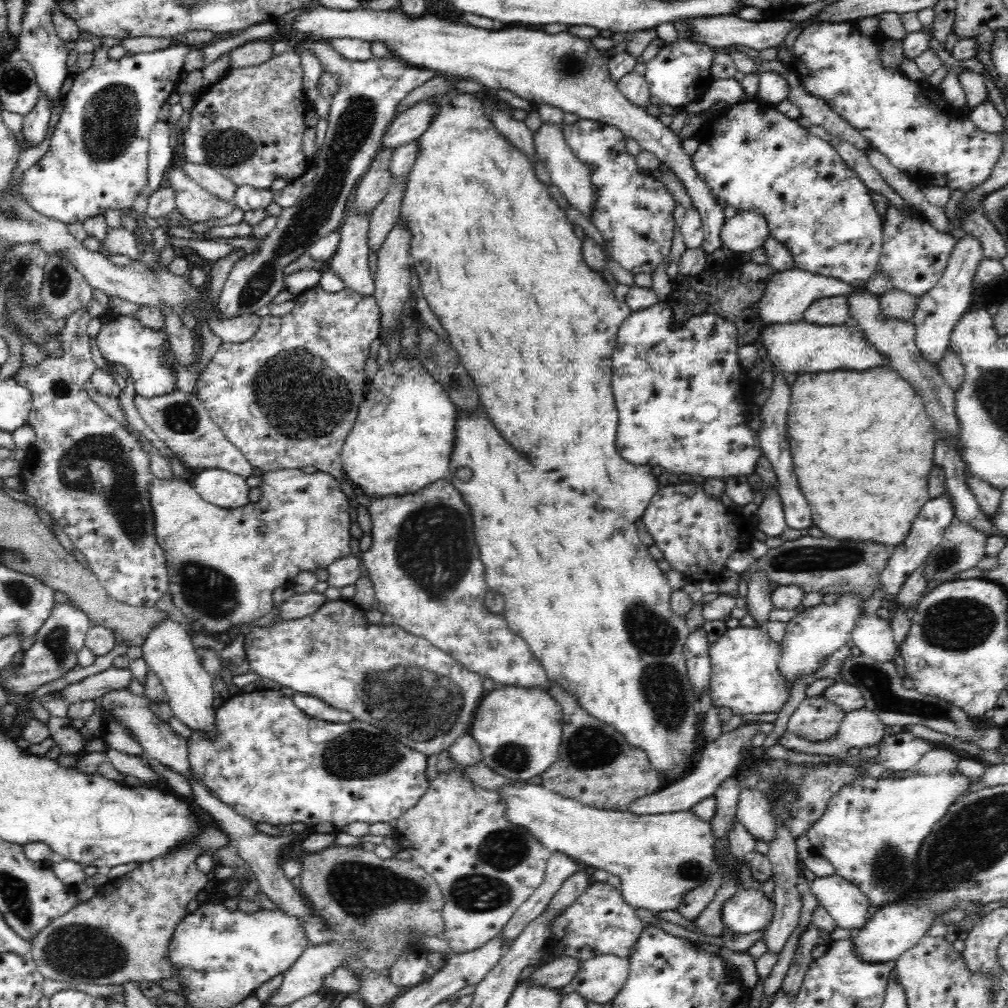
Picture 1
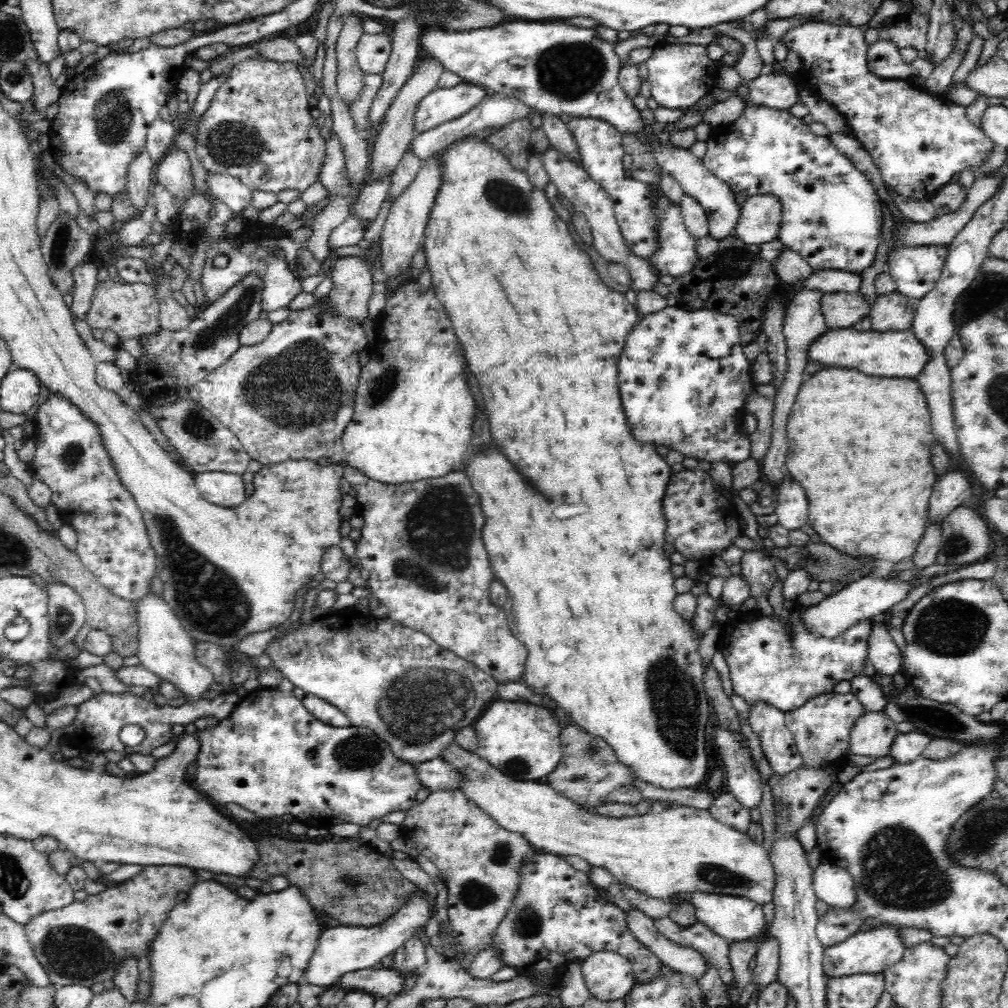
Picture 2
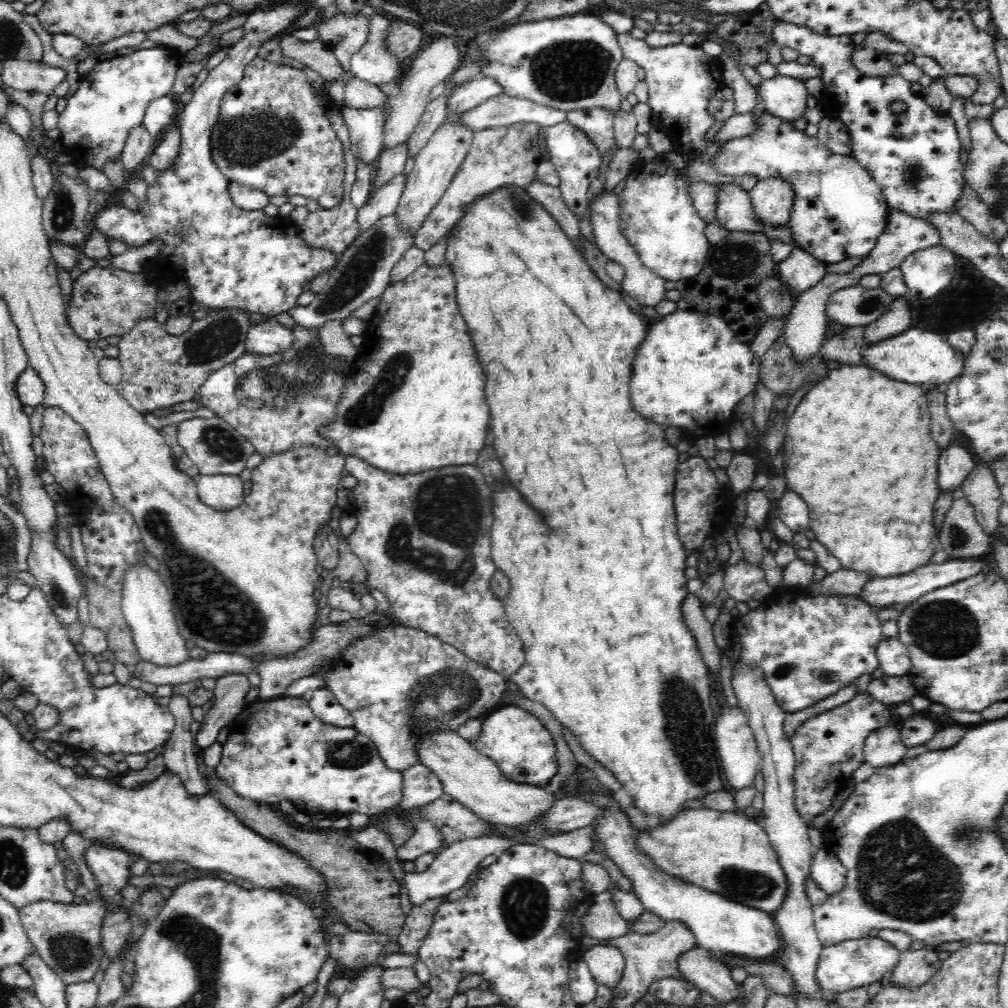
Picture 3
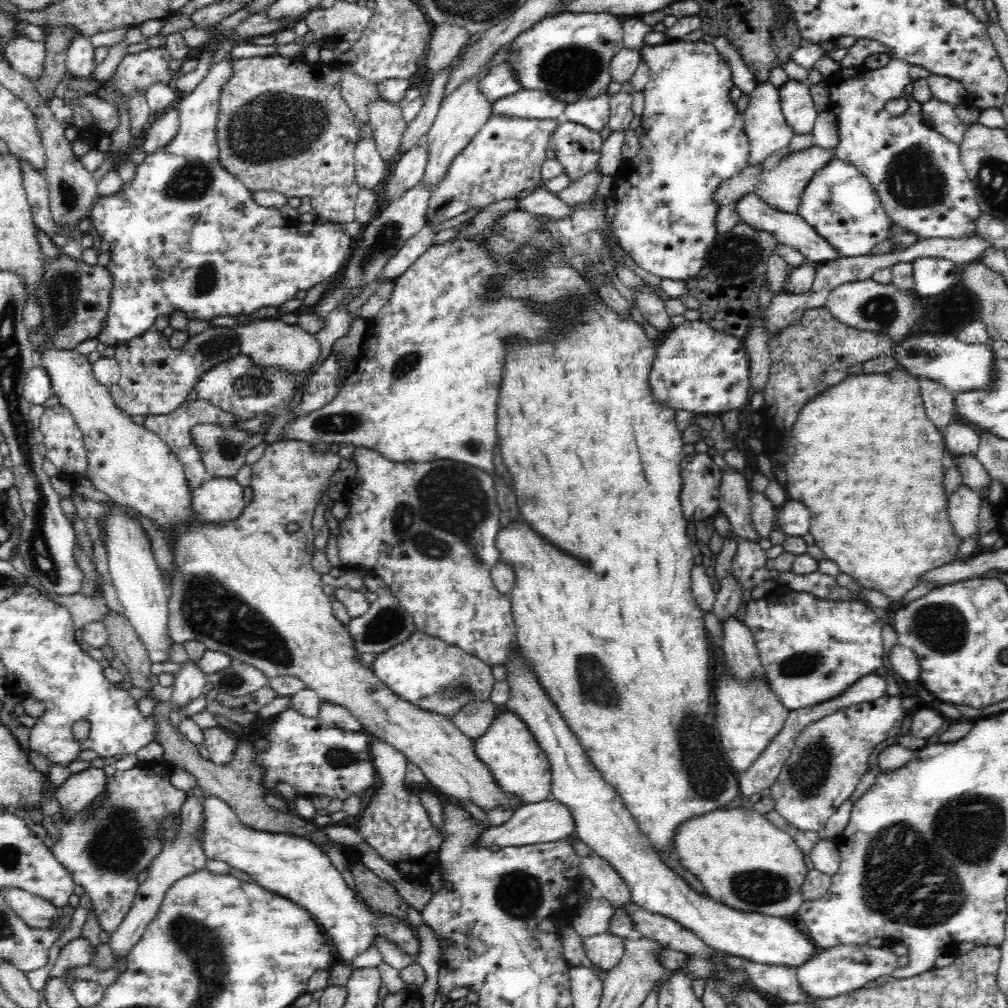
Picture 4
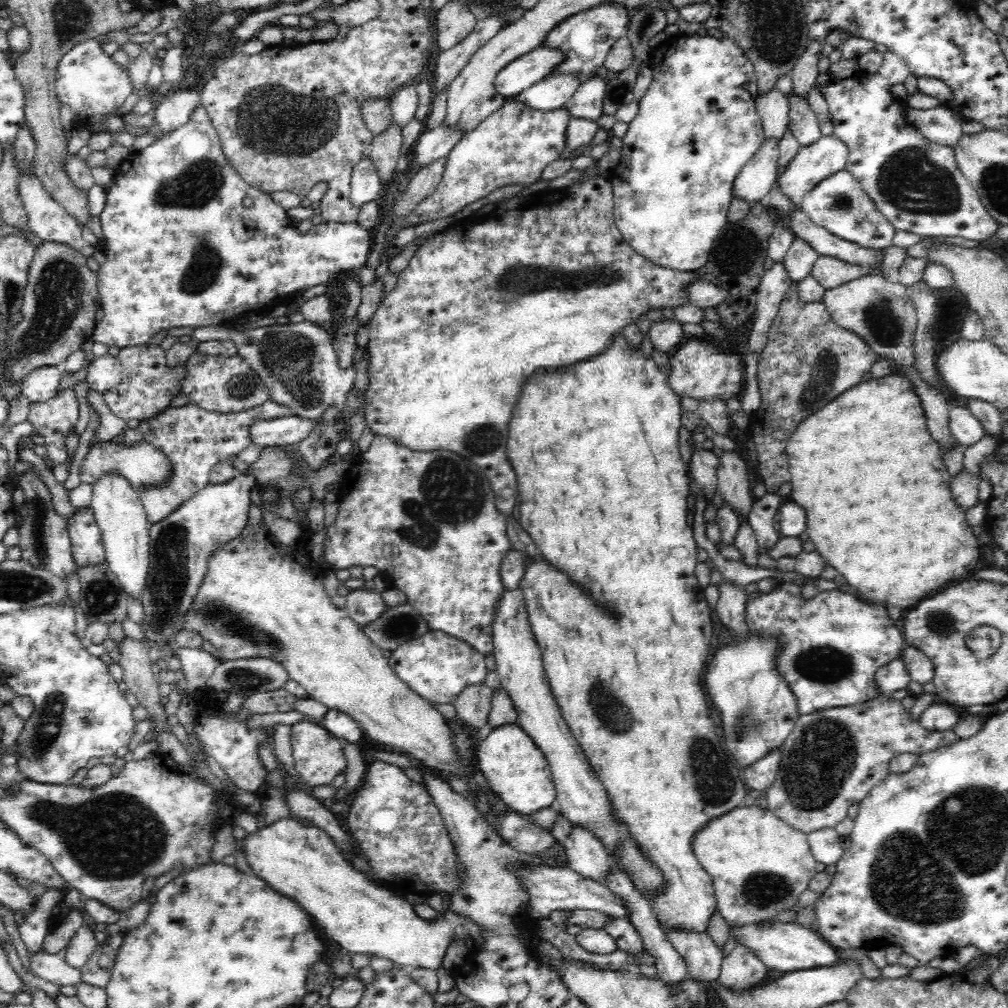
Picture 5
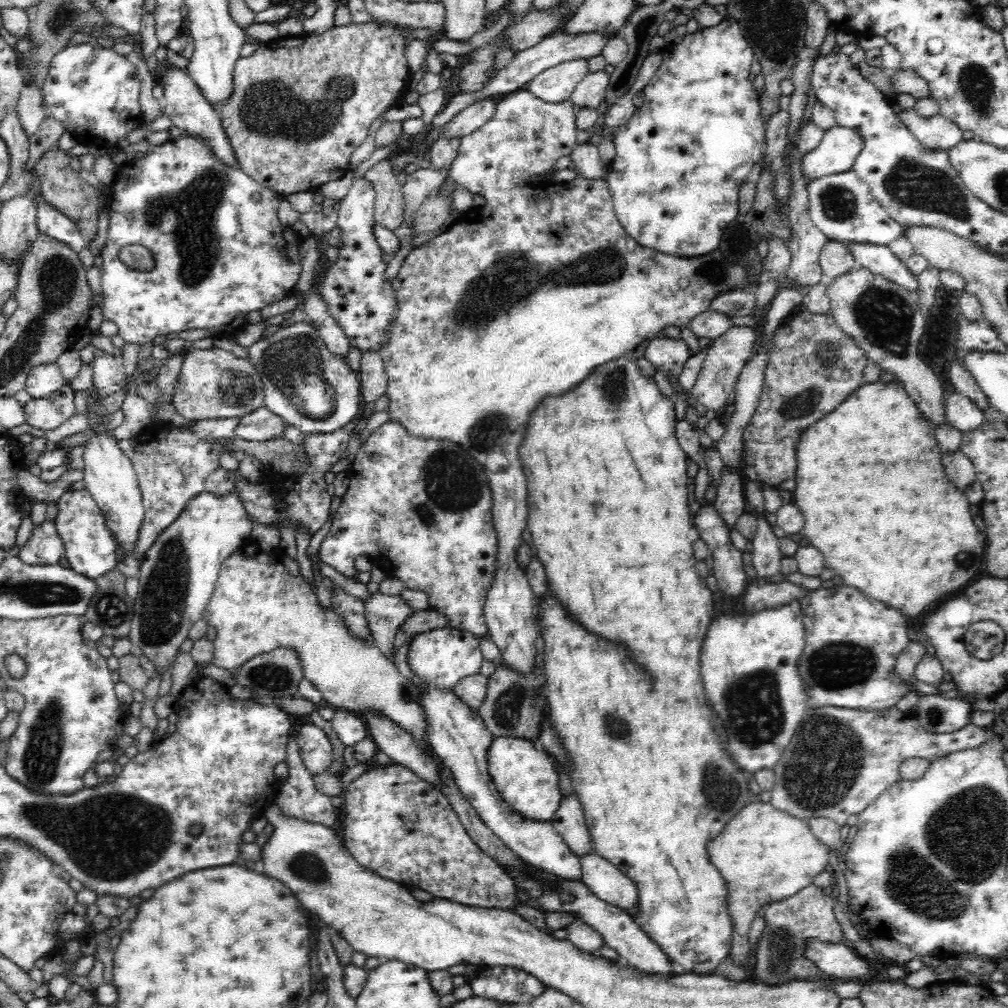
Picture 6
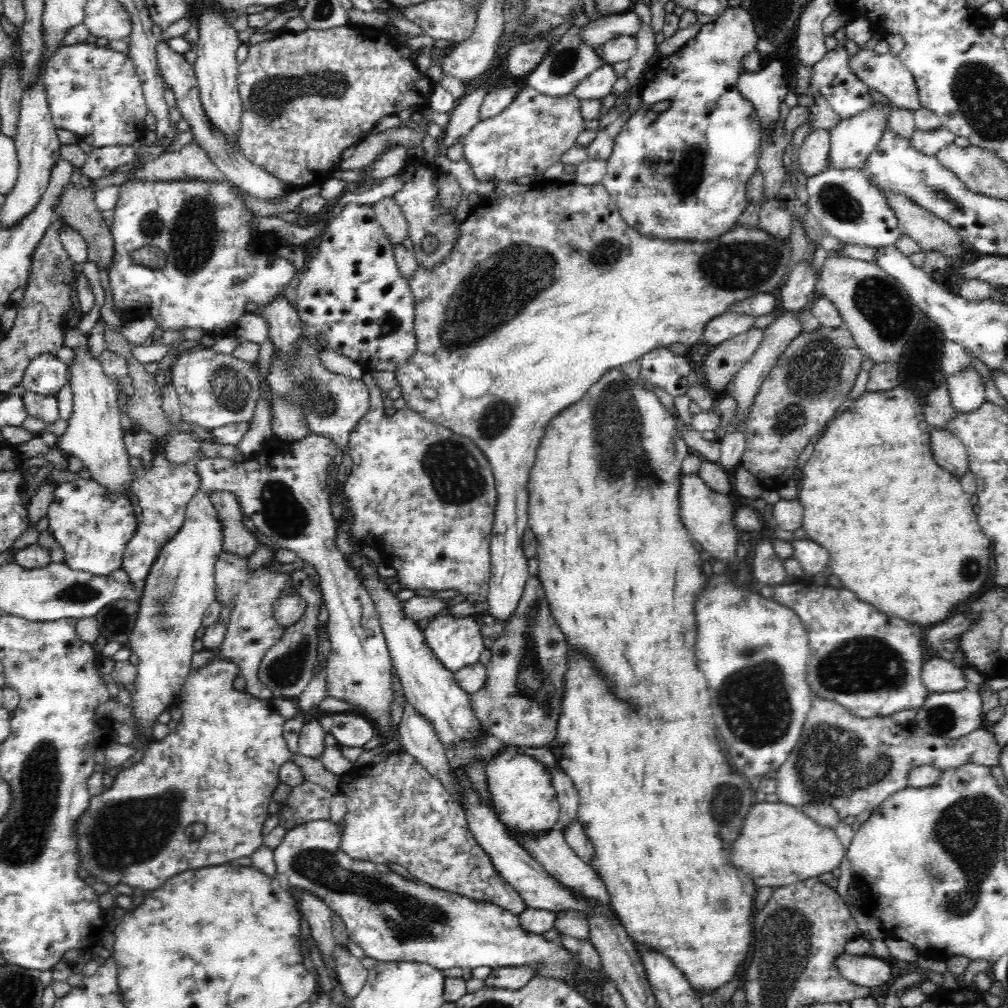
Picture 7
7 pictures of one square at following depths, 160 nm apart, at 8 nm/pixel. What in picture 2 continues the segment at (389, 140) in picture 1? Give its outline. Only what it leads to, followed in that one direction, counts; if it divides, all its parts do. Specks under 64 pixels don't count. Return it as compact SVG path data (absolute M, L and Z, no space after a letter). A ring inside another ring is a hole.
M466 82L452 88L437 86L416 104L413 137L466 114L488 94L484 87Z

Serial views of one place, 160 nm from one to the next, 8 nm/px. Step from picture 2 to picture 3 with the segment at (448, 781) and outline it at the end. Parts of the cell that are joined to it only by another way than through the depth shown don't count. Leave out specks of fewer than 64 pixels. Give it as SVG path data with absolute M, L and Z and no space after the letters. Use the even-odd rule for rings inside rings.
M421 763L403 771L403 797L395 812L405 814L414 806L424 806L434 802L443 794L443 786L437 774Z

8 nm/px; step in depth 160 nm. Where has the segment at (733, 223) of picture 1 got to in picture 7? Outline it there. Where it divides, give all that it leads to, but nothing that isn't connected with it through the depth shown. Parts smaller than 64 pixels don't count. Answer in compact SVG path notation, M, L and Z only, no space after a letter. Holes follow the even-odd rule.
M873 102L873 107L858 113L852 118L841 120L829 131L830 147L828 149L828 166L826 169L858 169L866 160L866 156L877 148L889 118L888 108Z

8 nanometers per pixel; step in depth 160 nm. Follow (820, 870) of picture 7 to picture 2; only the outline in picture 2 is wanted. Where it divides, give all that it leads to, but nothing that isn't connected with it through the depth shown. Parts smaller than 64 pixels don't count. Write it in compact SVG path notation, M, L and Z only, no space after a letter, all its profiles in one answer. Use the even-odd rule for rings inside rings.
M452 743L441 756L453 764L465 781L459 786L466 796L490 815L502 828L522 835L541 852L565 856L578 856L592 867L606 869L622 886L632 888L650 898L667 901L674 897L687 896L693 892L730 896L745 896L754 902L766 904L773 900L774 869L768 853L762 845L752 842L734 827L714 819L708 809L682 806L633 817L610 818L593 809L578 806L573 800L558 794L550 785L539 781L519 781L508 778L490 763Z

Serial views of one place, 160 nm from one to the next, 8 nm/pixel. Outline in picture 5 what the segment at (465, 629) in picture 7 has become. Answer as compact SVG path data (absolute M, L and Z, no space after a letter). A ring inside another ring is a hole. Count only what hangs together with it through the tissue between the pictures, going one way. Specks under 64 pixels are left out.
M429 630L426 634L391 651L387 661L402 683L436 706L454 704L467 686L485 684L488 672L484 658L484 655L476 652L464 641L459 641L444 632Z

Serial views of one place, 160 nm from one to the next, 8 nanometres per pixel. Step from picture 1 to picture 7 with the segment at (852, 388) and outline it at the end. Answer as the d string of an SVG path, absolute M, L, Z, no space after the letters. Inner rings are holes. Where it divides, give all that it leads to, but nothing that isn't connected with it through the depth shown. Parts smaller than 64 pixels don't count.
M895 384L892 388L878 391L864 391L851 404L844 414L840 414L834 422L828 422L826 432L818 438L814 444L814 454L806 462L802 469L802 481L800 482L800 492L798 500L804 506L804 524L801 528L818 542L822 548L828 550L830 560L828 566L834 574L840 578L842 586L851 590L862 602L872 604L874 609L894 617L904 618L907 622L920 624L920 626L934 626L947 621L948 616L953 616L964 603L982 591L982 586L986 584L990 576L990 542L982 528L978 524L978 518L974 514L974 506L970 503L970 495L962 488L959 479L946 470L942 470L932 456L930 450L931 436L930 426L926 422L923 407L914 393L906 390L900 384Z

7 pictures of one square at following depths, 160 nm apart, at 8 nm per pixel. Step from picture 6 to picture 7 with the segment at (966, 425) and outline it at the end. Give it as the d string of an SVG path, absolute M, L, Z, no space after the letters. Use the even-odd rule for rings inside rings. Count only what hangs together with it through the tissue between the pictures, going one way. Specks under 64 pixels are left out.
M973 368L949 376L946 381L948 396L955 413L974 412L986 402L982 380Z

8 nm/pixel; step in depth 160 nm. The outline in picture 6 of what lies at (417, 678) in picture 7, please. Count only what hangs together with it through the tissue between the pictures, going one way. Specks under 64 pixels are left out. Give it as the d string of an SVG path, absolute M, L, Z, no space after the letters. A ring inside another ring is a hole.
M428 685L425 693L420 695L432 757L441 768L448 767L452 771L458 791L474 808L482 824L524 862L565 880L580 881L581 860L566 846L551 821L530 820L502 800L487 769L488 746L495 736L486 728L479 713L464 705L454 690L440 690Z

